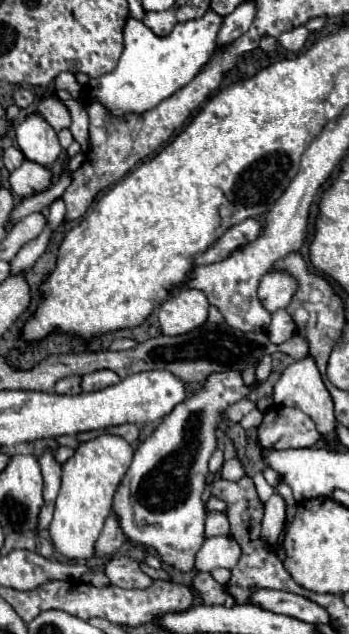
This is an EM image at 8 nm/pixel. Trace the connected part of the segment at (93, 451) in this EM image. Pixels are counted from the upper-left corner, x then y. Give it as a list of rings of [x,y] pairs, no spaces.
[[[98,435],[74,449],[74,455],[62,465],[62,487],[56,497],[54,519],[48,527],[54,547],[68,559],[90,559],[94,545],[112,511],[112,497],[126,469],[132,463],[132,445],[120,435]]]

